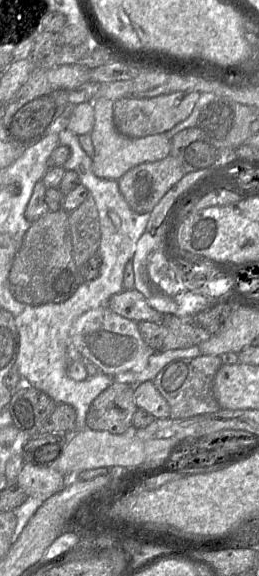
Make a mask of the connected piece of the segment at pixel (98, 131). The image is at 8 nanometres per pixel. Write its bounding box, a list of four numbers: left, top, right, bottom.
[90,98,171,180]

